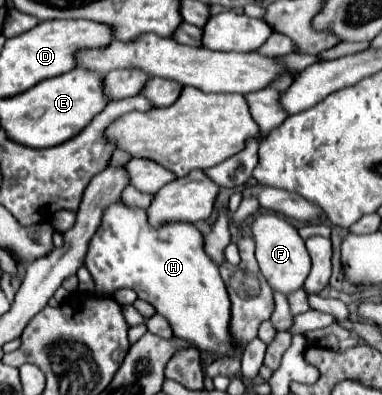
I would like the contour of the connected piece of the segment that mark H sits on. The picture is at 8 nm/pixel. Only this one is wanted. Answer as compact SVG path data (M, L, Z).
M114 203L104 211L84 263L94 277L96 295L110 297L116 289L130 287L168 319L174 337L218 359L236 355L238 345L230 333L232 303L218 267L204 253L202 233L194 225L168 223L166 227L152 229L148 227L144 209Z

